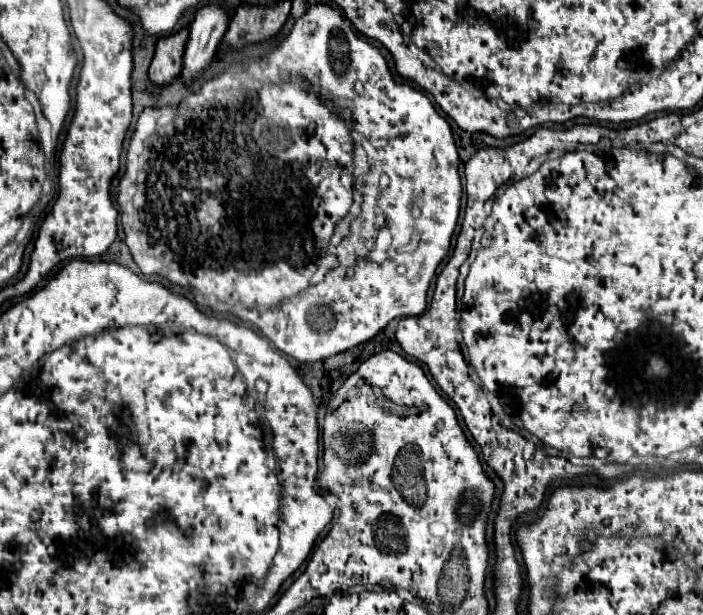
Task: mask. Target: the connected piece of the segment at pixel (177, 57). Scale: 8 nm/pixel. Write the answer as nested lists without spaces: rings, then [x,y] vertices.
[[[182,27],[178,33],[158,39],[156,53],[150,65],[150,79],[156,85],[170,83],[176,75],[180,75],[188,35],[188,27]]]

